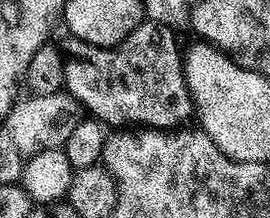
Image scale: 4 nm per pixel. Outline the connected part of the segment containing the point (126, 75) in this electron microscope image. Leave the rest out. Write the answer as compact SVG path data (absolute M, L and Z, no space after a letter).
M145 21L139 23L131 33L128 34L117 47L99 47L98 45L90 45L81 39L71 37L65 38L65 43L62 43L64 57L64 86L68 94L80 102L81 108L91 118L100 120L101 123L112 129L176 129L188 119L188 114L191 116L194 111L192 102L192 94L188 91L187 79L184 76L184 58L182 47L180 51L180 43L176 40L177 32L171 27L167 27L165 23L153 23Z

